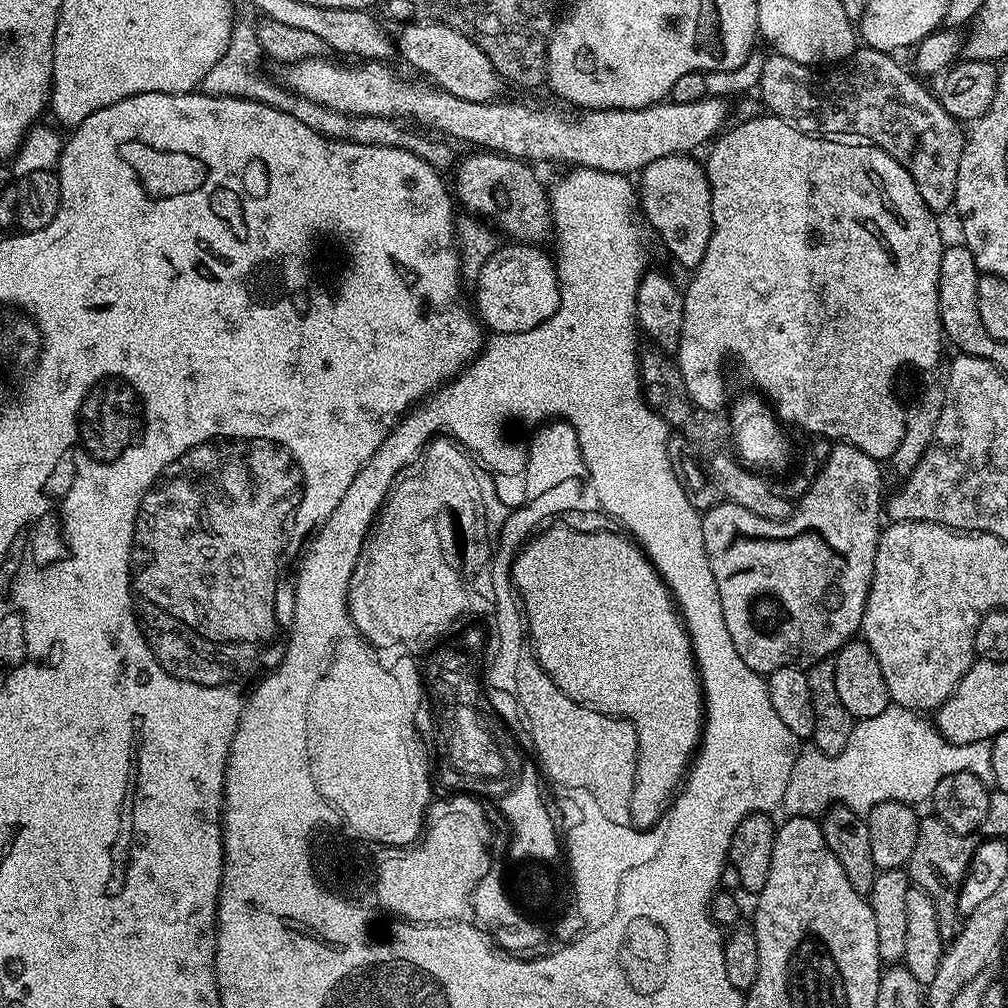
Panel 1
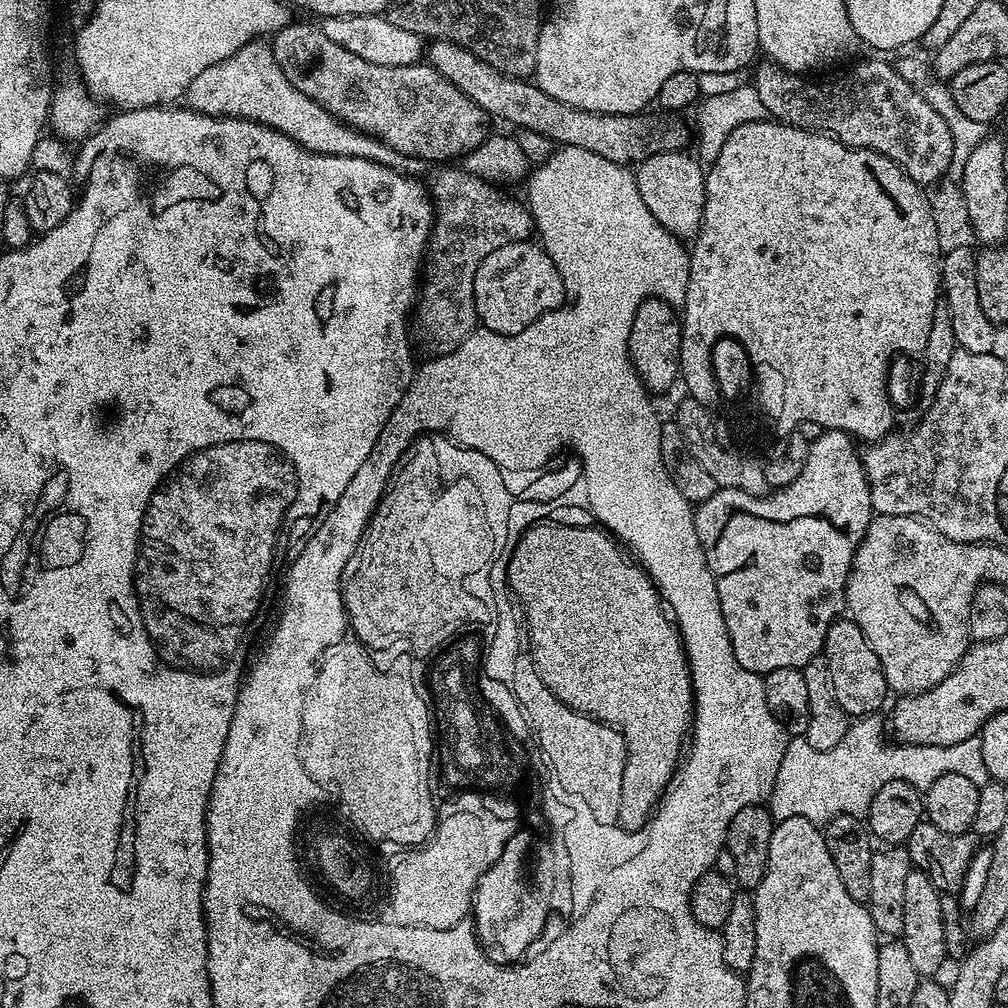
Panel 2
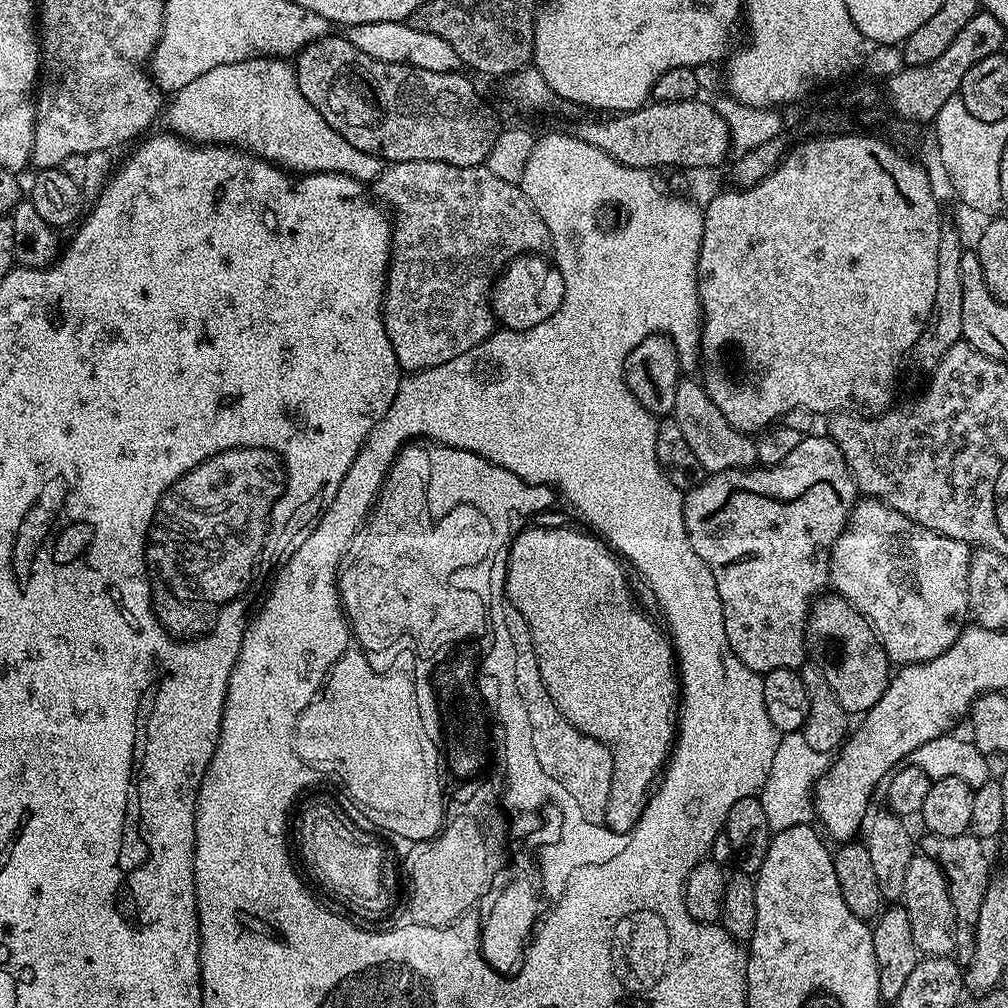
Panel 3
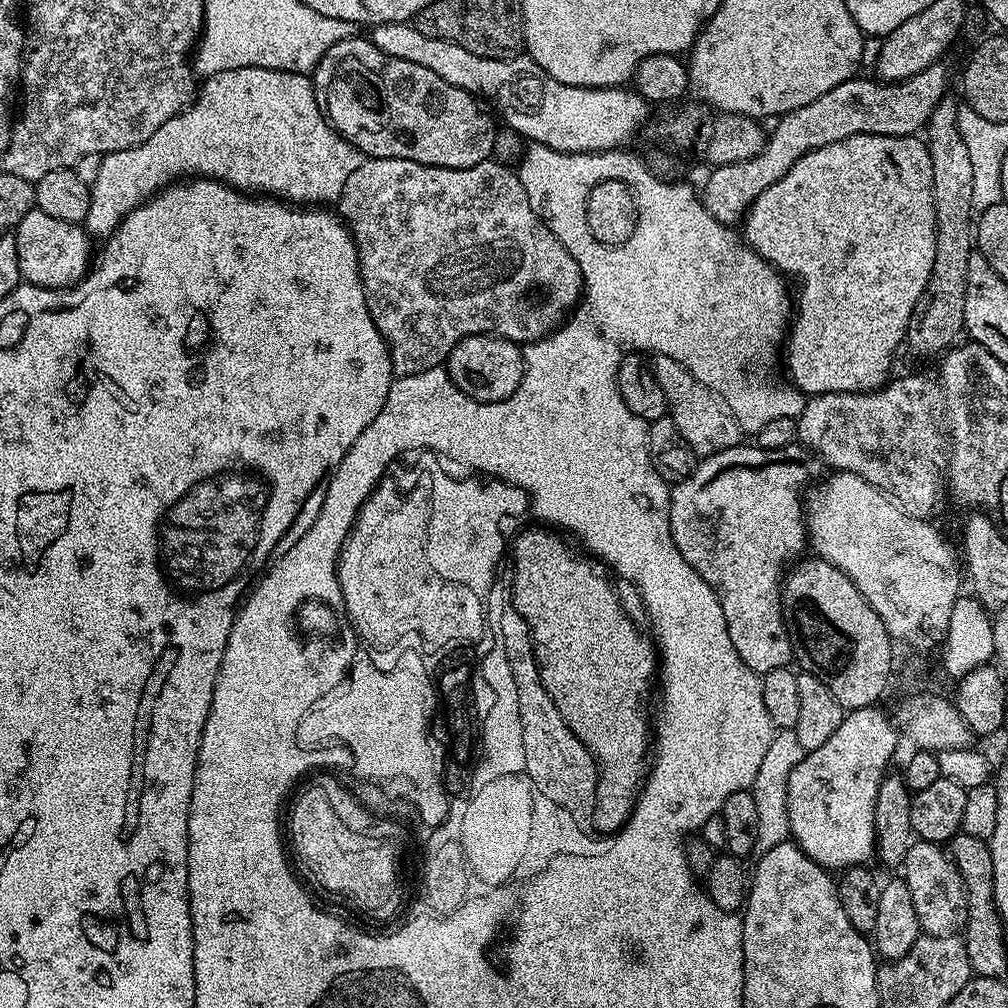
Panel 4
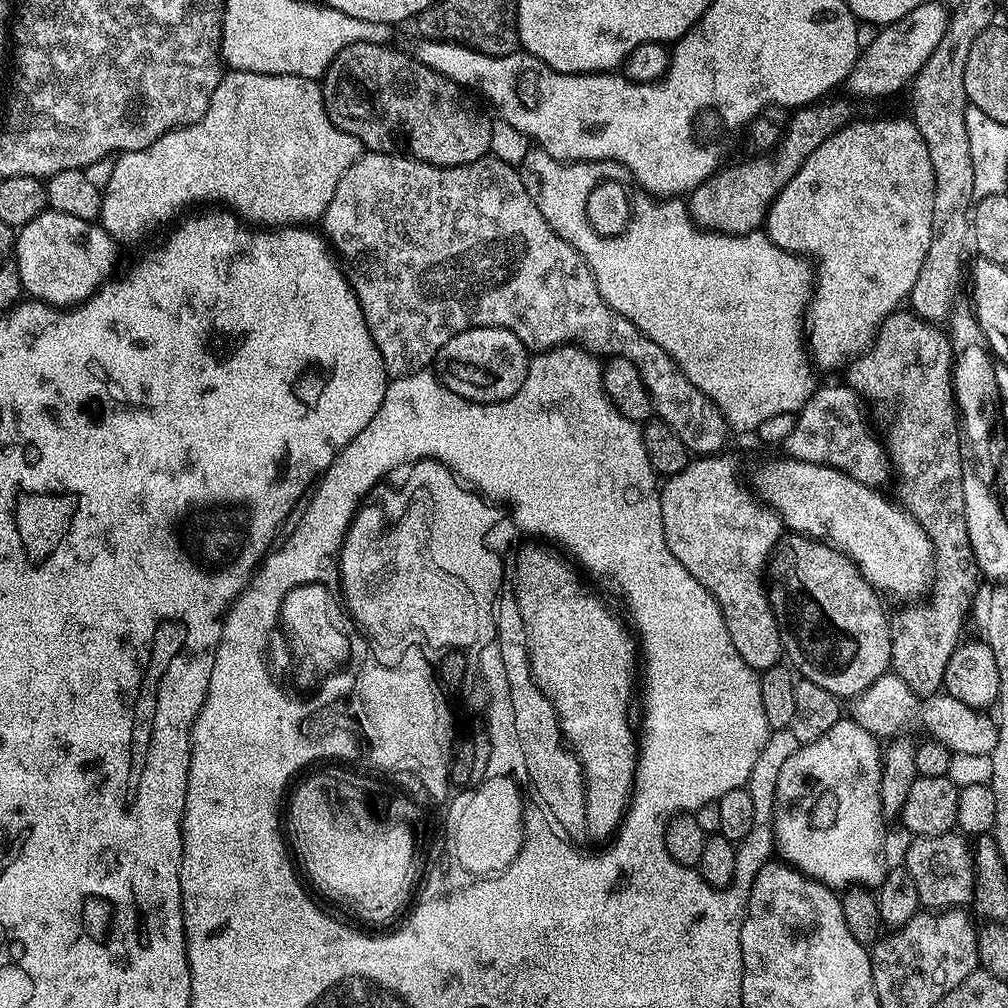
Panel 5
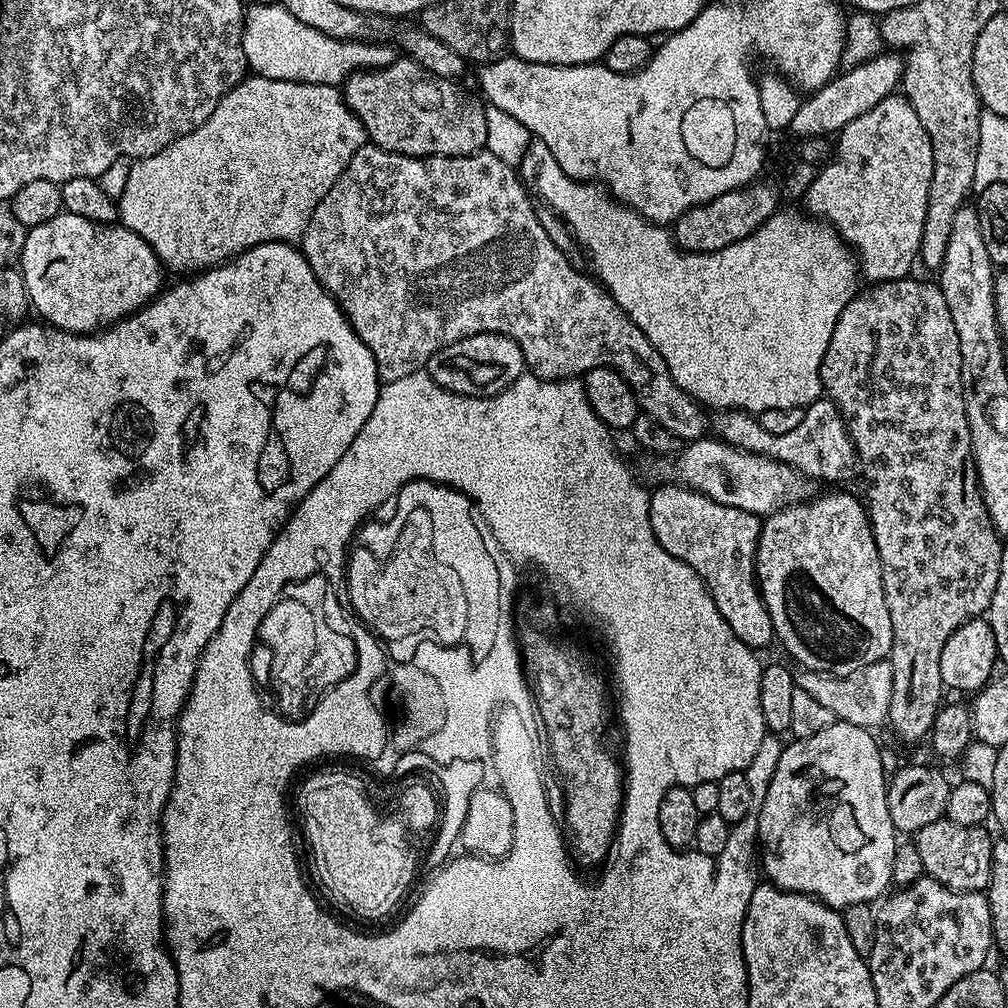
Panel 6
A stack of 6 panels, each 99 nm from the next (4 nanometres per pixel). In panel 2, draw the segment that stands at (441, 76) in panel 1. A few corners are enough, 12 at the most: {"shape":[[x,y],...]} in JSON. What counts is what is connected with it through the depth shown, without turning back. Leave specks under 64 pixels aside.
{"shape":[[454,42],[426,60],[489,117],[632,166],[684,127],[566,106]]}

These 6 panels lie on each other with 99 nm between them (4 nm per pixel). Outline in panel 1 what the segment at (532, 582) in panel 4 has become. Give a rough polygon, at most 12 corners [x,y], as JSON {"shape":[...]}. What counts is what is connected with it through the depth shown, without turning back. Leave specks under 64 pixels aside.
{"shape":[[619,531],[535,533],[512,580],[540,668],[638,734],[662,819],[702,739],[688,630]]}

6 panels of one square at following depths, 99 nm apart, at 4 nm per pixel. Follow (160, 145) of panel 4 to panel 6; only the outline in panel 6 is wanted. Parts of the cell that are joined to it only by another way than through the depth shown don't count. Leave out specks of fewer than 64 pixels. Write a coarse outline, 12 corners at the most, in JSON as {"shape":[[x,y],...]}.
{"shape":[[248,74],[133,163],[118,220],[199,274],[299,241],[365,142]]}

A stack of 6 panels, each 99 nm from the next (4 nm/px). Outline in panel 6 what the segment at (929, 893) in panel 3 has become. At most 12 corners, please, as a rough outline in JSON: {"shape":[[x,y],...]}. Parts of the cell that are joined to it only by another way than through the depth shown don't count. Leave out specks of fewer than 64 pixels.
{"shape":[[947,818],[914,843],[925,873],[959,892],[984,892],[994,839]]}

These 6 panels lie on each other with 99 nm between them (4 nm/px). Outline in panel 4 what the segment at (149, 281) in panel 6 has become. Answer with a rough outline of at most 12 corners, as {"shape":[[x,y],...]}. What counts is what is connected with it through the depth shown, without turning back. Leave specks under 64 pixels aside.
{"shape":[[38,207],[16,224],[20,275],[71,288],[93,263],[79,224]]}

